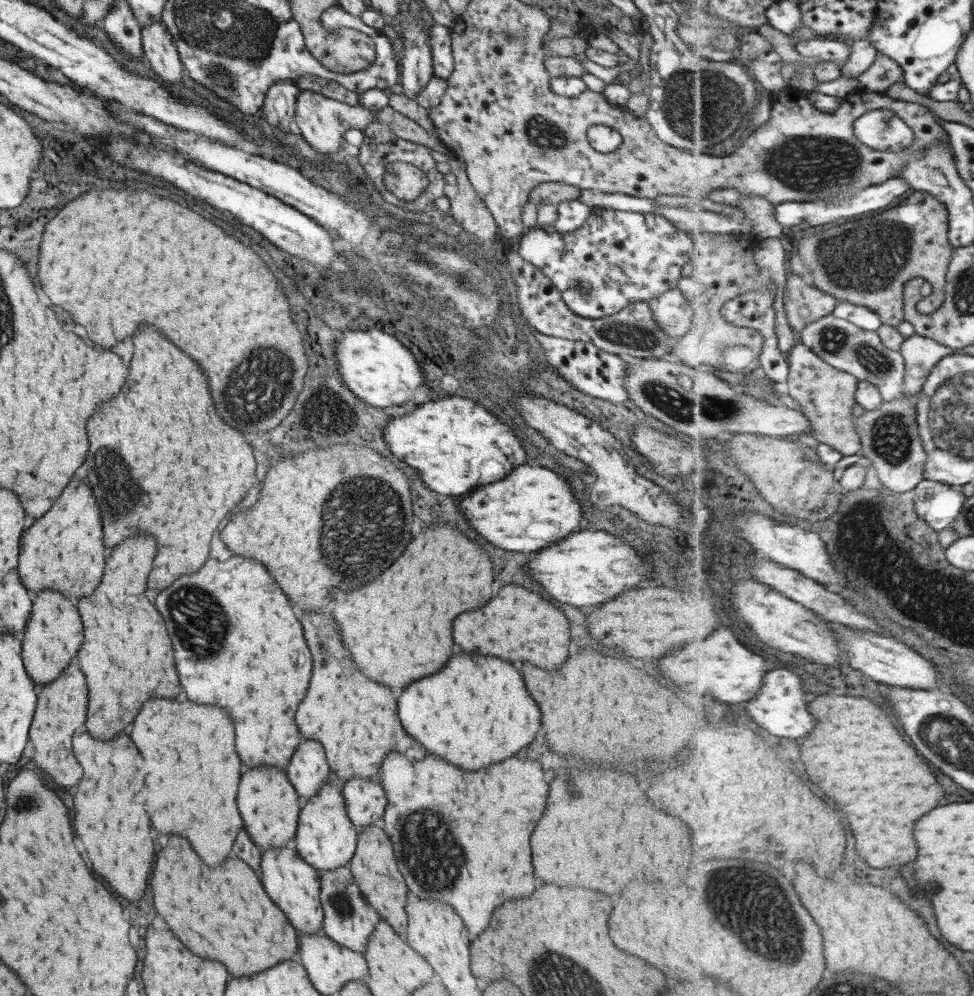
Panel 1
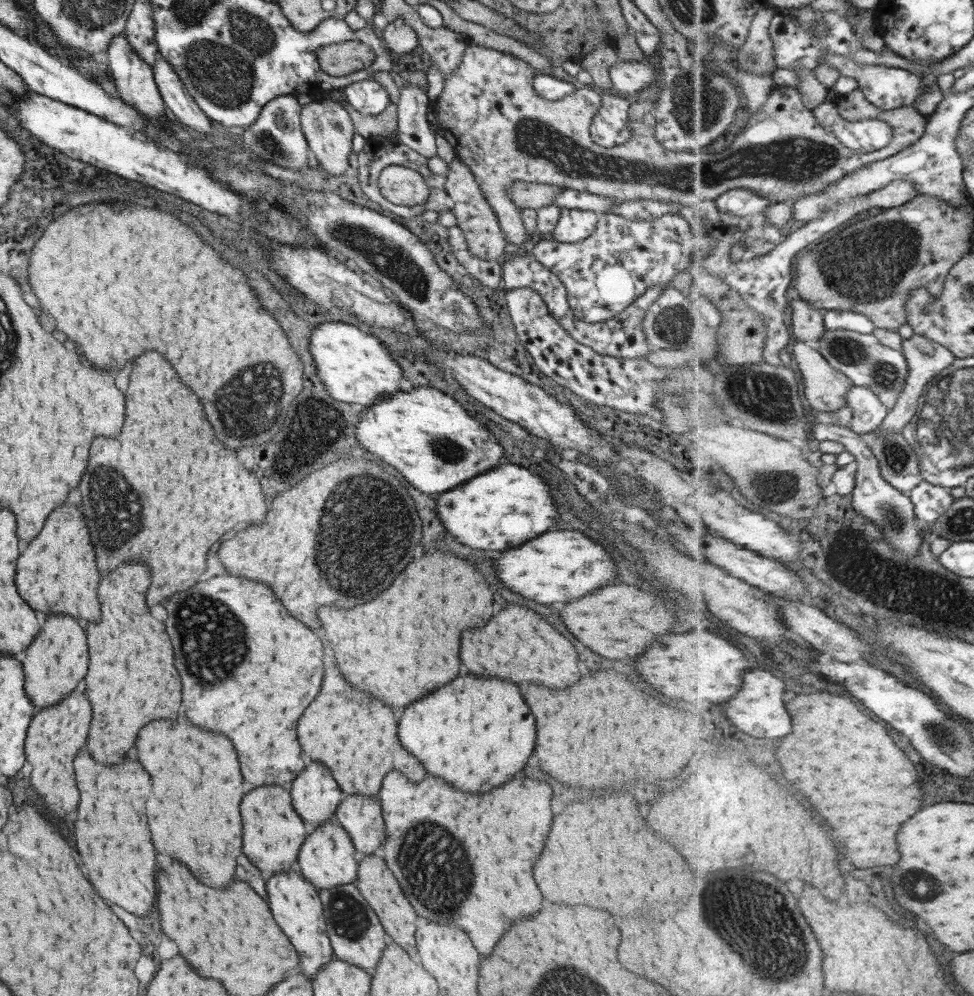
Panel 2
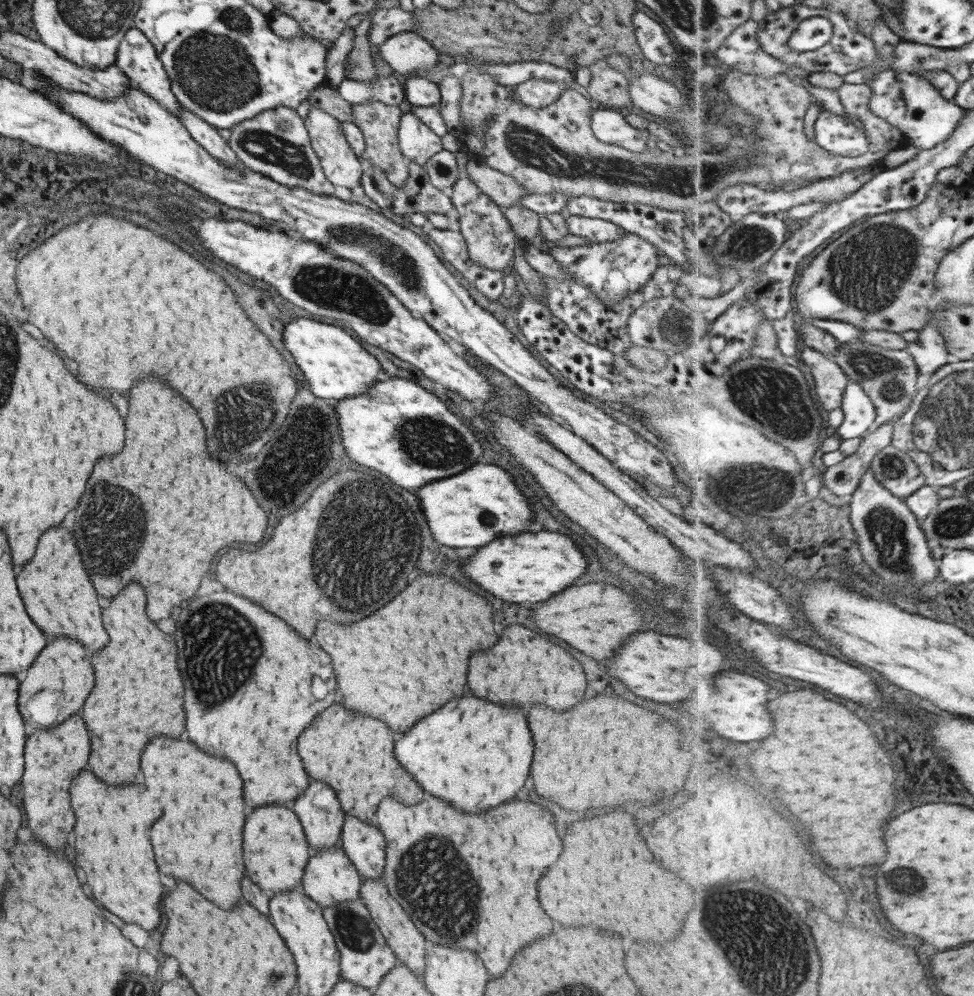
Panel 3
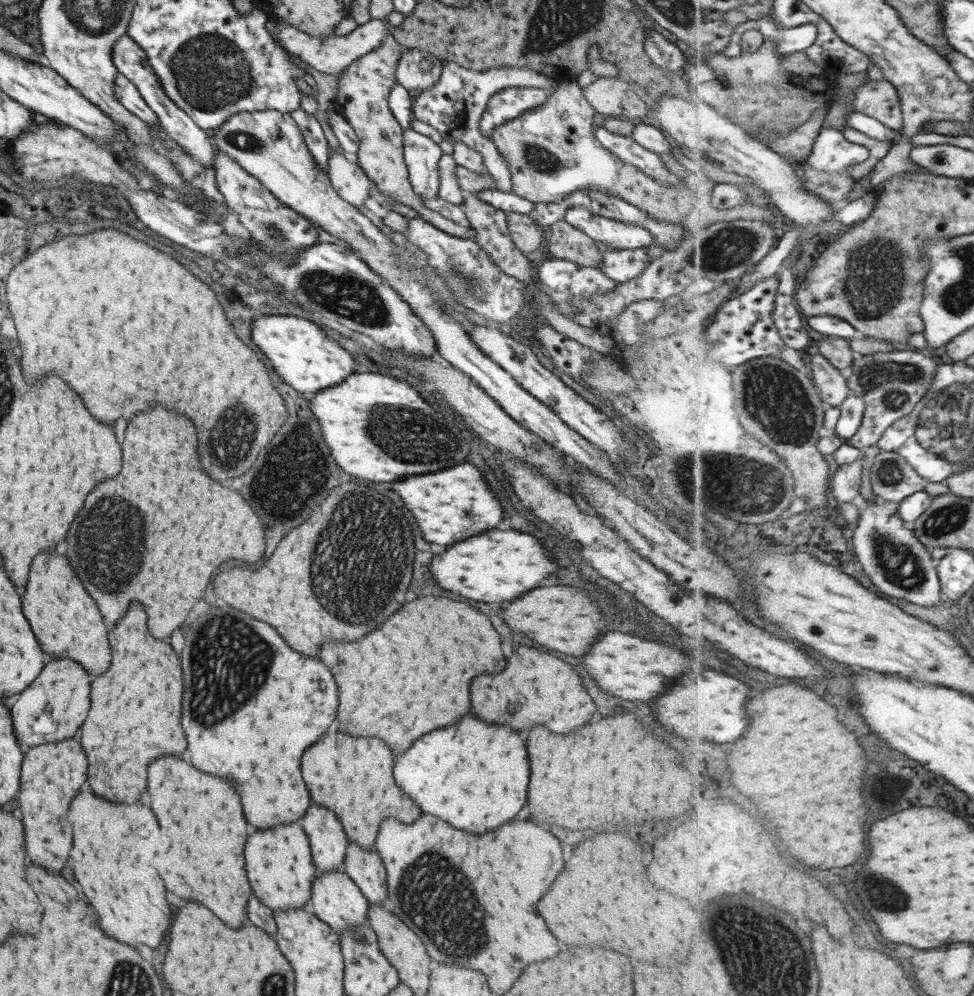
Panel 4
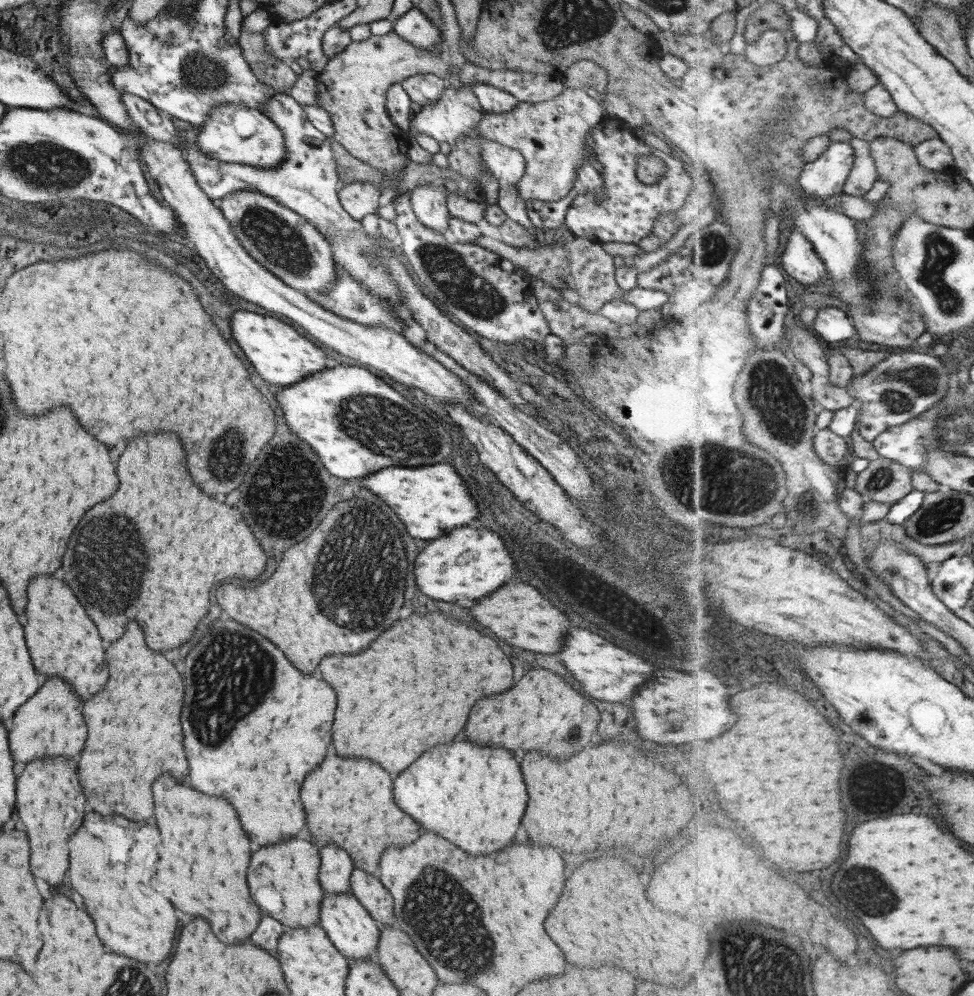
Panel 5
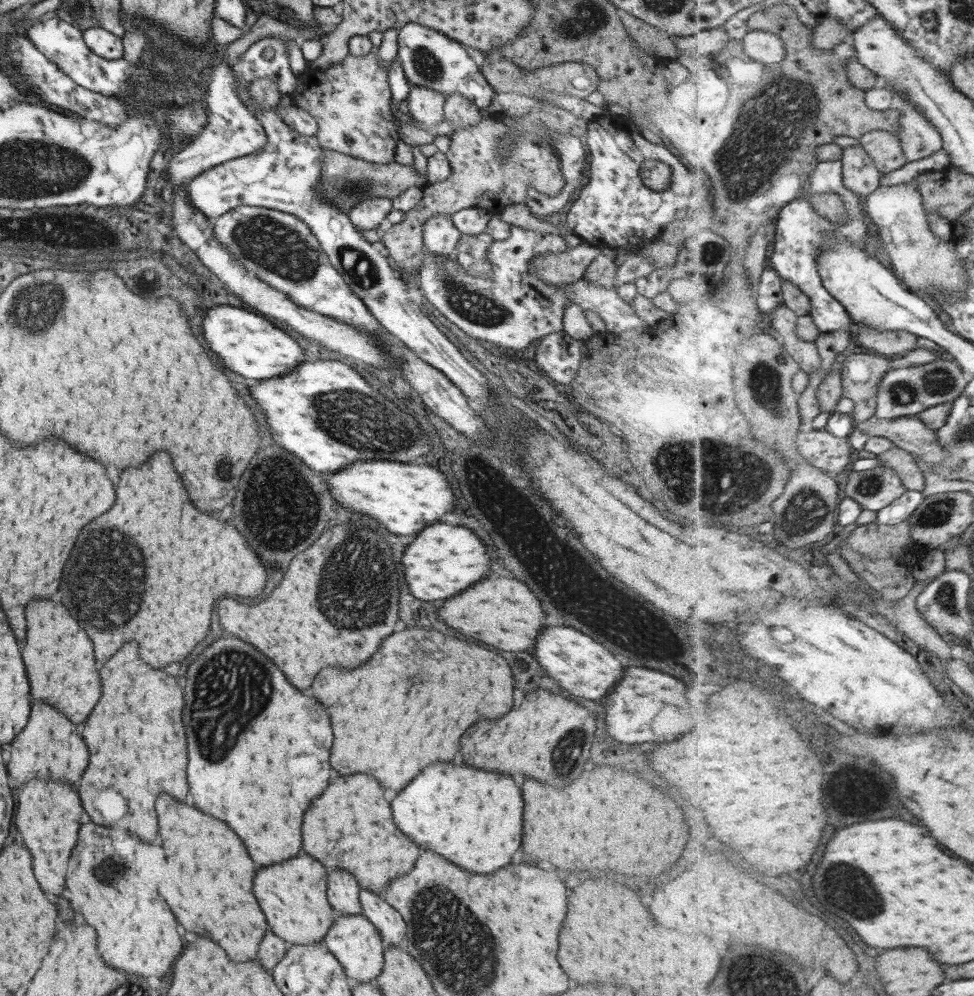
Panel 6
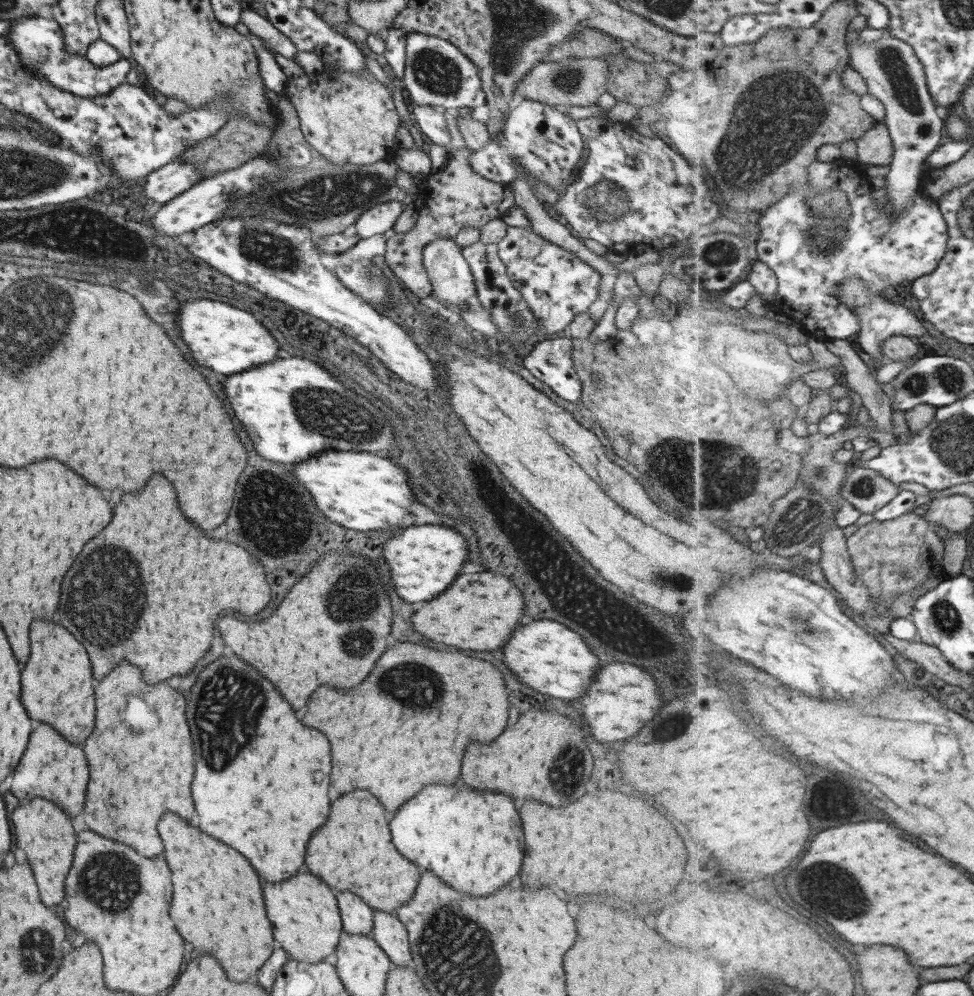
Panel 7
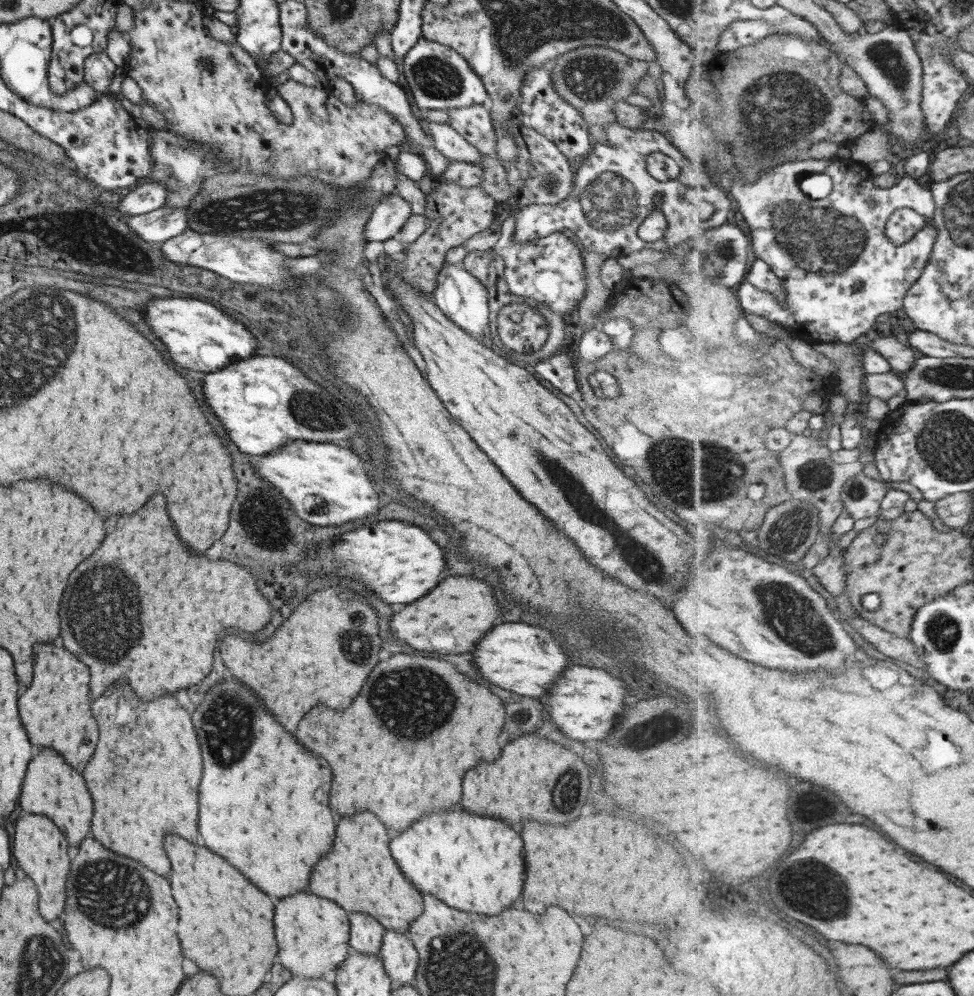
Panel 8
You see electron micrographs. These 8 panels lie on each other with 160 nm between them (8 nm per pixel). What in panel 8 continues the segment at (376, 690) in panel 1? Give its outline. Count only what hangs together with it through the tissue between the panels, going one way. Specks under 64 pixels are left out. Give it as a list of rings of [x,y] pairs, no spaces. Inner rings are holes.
[[[371,812],[341,818],[335,830],[331,852],[319,860],[309,880],[309,892],[343,906],[343,910],[364,912],[374,918],[384,929],[395,933],[407,931],[409,922],[423,910],[422,894],[409,884],[387,850],[387,832]]]

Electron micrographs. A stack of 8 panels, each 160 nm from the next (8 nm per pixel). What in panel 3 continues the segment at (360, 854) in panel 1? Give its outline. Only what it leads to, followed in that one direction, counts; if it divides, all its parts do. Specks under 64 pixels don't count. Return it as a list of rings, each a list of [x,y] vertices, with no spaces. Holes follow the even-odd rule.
[[[381,878],[361,879],[361,885],[358,892],[359,900],[365,905],[369,911],[369,916],[373,919],[375,926],[382,934],[384,941],[388,944],[391,952],[398,962],[405,965],[415,974],[415,976],[423,976],[423,936],[417,932],[417,928],[409,922],[409,918],[405,916],[405,912],[399,908],[399,904],[393,900],[388,893],[388,889],[382,883]]]

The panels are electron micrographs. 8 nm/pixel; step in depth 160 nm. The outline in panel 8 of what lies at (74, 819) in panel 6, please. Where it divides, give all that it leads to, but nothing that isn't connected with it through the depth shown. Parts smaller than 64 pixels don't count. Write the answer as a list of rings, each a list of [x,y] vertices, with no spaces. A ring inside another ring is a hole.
[[[27,814],[15,822],[11,854],[19,868],[37,884],[39,892],[39,914],[43,920],[55,920],[65,904],[65,879],[67,878],[71,852],[64,833],[46,816]]]

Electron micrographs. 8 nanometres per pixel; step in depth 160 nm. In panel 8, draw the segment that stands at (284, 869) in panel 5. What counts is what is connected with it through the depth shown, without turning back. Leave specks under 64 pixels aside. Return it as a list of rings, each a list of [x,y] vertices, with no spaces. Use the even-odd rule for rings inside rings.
[[[299,892],[275,904],[275,940],[279,946],[279,964],[293,976],[317,979],[331,977],[336,966],[347,956],[349,924],[345,910],[333,902]]]

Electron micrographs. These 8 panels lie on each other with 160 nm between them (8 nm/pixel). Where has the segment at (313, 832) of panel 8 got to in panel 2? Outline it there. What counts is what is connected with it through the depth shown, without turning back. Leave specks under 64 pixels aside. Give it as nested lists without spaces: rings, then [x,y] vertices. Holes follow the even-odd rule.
[[[215,576],[215,578],[209,578],[205,582],[199,582],[199,584],[187,588],[183,592],[173,594],[169,598],[169,602],[165,602],[163,606],[167,610],[165,632],[169,634],[169,640],[173,644],[175,670],[181,678],[181,704],[185,708],[185,718],[197,728],[225,734],[231,740],[233,750],[237,752],[237,758],[239,758],[241,776],[243,776],[245,782],[251,784],[251,788],[261,786],[261,784],[281,784],[281,786],[287,784],[287,782],[290,784],[303,768],[299,744],[295,740],[295,724],[297,724],[301,712],[311,704],[311,700],[319,694],[319,688],[321,688],[323,650],[321,650],[319,638],[315,634],[311,634],[311,630],[307,630],[301,622],[293,620],[267,586],[257,584],[257,582],[249,582],[249,580],[239,580],[239,578],[233,578],[233,576]]]

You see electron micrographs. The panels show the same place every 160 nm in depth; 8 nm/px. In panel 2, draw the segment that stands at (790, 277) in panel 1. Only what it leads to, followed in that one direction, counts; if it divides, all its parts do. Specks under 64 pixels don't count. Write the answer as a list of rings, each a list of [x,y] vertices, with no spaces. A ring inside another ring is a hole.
[[[800,297],[791,301],[791,307],[794,336],[803,342],[821,340],[826,330],[824,316],[827,310],[814,308]]]

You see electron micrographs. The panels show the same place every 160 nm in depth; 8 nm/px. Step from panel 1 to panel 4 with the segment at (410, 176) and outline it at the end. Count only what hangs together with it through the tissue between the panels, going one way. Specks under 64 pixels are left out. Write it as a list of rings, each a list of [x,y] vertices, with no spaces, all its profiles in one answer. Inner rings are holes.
[[[387,33],[386,37],[373,50],[367,51],[348,64],[343,73],[338,73],[337,92],[341,92],[341,94],[336,94],[334,97],[337,106],[339,106],[335,110],[339,110],[338,113],[351,126],[357,137],[356,157],[359,168],[381,193],[398,200],[402,205],[415,209],[420,218],[431,228],[438,228],[459,238],[471,239],[472,232],[468,226],[460,226],[431,210],[427,210],[420,198],[412,192],[408,180],[408,170],[402,155],[402,130],[388,107],[388,94],[390,88],[396,83],[396,66],[403,51],[404,47],[394,39],[392,33]]]

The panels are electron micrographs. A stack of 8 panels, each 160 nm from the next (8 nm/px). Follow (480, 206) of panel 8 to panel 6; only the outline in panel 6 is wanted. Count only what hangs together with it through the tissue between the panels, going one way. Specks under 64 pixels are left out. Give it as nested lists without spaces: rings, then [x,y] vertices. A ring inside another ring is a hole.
[[[553,106],[507,117],[500,122],[493,119],[481,119],[475,126],[453,131],[450,134],[449,149],[444,154],[451,170],[453,170],[451,176],[447,176],[442,182],[429,183],[422,188],[421,200],[412,210],[407,212],[404,221],[392,224],[383,234],[381,246],[384,254],[395,262],[395,266],[398,266],[399,270],[413,274],[420,267],[419,251],[422,248],[422,227],[430,216],[445,215],[450,217],[459,210],[471,207],[481,208],[494,215],[497,211],[503,210],[505,206],[522,201],[527,194],[527,188],[533,188],[535,192],[545,194],[545,196],[557,196],[561,192],[561,188],[565,186],[565,181],[563,181],[563,175],[559,168],[559,161],[550,148],[550,142],[555,135],[569,133],[571,136],[579,137],[585,134],[587,122],[585,119],[575,117],[565,109]],[[507,120],[513,121],[516,126],[510,126]],[[499,139],[507,139],[510,142],[508,152],[498,150],[496,142]]]

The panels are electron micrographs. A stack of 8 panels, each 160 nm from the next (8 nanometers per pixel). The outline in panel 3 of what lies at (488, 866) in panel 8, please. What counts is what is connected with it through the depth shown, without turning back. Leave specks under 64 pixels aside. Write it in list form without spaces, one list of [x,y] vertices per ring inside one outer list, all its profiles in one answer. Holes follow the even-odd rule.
[[[463,696],[447,702],[443,708],[411,726],[401,740],[395,742],[395,756],[401,768],[405,768],[427,794],[449,802],[457,810],[473,814],[515,798],[527,778],[532,760],[534,742],[529,736],[527,722],[517,708],[501,708],[473,696]]]

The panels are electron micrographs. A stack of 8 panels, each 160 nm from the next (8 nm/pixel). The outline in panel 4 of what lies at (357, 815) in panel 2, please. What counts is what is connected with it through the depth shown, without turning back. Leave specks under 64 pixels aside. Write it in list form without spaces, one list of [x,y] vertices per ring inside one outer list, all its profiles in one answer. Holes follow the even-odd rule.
[[[348,840],[341,869],[361,891],[368,904],[382,906],[387,898],[386,874],[378,854]]]

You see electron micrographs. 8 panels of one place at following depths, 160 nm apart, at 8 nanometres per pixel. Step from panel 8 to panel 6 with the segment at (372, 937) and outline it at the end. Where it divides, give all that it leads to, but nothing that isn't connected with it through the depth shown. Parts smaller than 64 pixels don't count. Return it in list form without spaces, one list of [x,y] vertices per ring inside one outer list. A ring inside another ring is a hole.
[[[333,870],[327,876],[326,899],[334,912],[340,914],[360,914],[360,888],[355,878],[347,872]]]

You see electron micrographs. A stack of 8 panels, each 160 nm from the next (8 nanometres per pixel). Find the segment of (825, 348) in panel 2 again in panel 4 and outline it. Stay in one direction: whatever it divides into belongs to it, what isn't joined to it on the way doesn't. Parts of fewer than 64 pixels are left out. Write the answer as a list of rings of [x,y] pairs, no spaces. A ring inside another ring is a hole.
[[[911,346],[901,348],[901,351],[856,355],[847,374],[848,385],[855,395],[863,398],[866,409],[862,425],[848,440],[849,444],[862,450],[877,445],[892,424],[911,414],[930,391],[938,367],[946,360],[943,354],[939,357],[937,360],[937,354],[932,351],[917,350]]]

